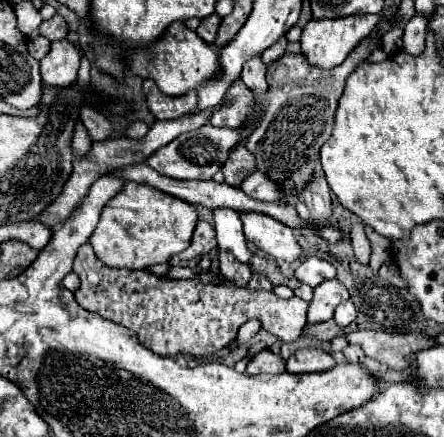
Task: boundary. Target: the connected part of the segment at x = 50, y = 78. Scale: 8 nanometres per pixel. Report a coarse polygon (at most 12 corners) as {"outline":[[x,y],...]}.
{"outline":[[67,39],[41,59],[43,85],[77,77],[81,53]]}

